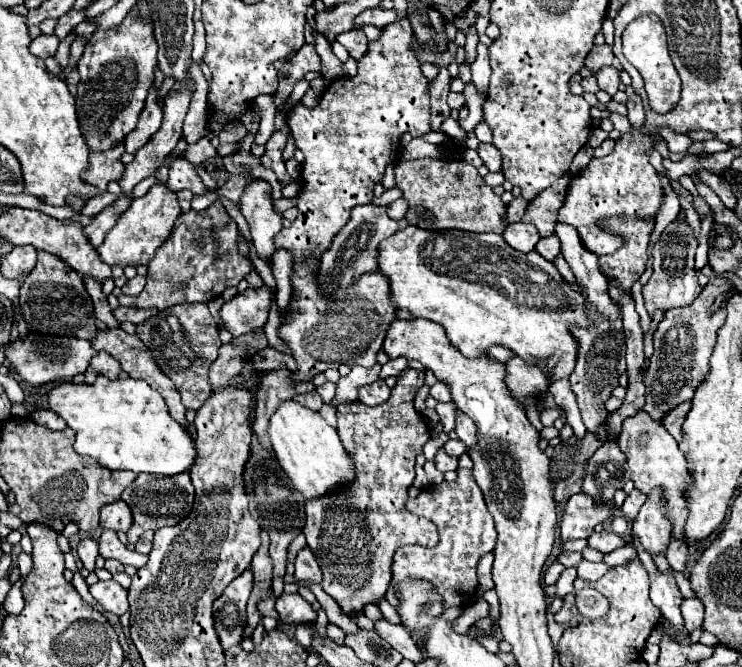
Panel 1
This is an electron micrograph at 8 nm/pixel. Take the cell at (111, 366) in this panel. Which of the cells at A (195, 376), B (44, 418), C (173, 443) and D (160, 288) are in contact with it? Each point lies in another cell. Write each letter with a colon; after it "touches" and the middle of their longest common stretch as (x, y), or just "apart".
A: apart
B: apart
C: touches (97, 378)
D: apart

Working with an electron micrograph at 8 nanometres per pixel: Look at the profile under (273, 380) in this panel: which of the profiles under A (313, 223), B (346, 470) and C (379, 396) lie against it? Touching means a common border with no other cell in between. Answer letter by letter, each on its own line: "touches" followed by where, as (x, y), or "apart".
A: touches (290, 378)
B: touches (268, 424)
C: apart

